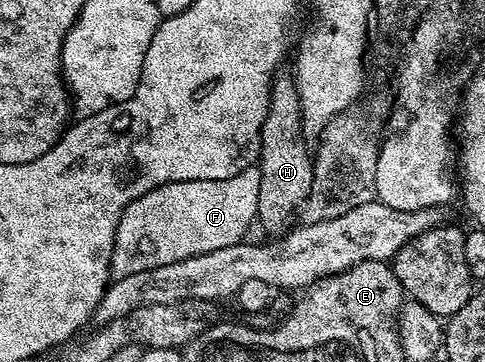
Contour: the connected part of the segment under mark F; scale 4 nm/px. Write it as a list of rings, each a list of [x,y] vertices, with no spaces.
[[[258,165],[248,166],[238,176],[224,180],[199,180],[169,182],[139,196],[123,212],[115,232],[113,259],[109,272],[113,278],[131,276],[134,272],[147,272],[151,268],[163,268],[163,264],[177,263],[191,256],[218,251],[242,241],[249,226],[256,221],[259,185],[262,174]]]

